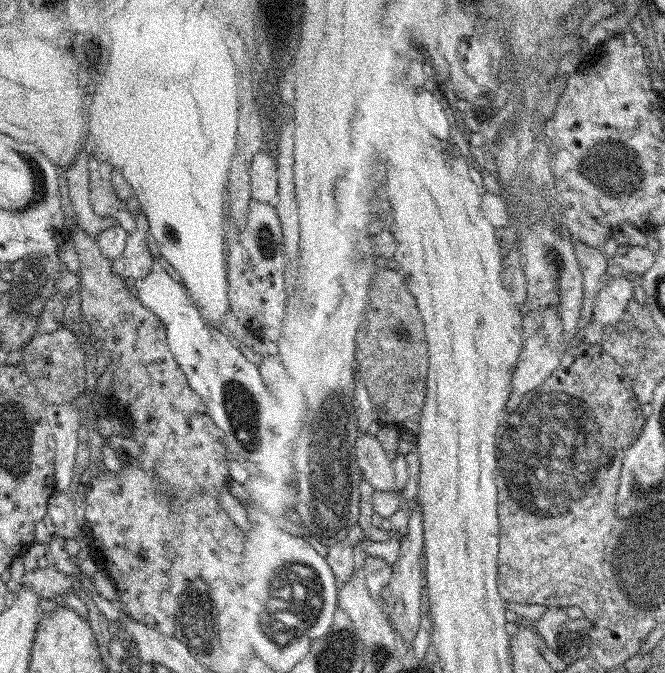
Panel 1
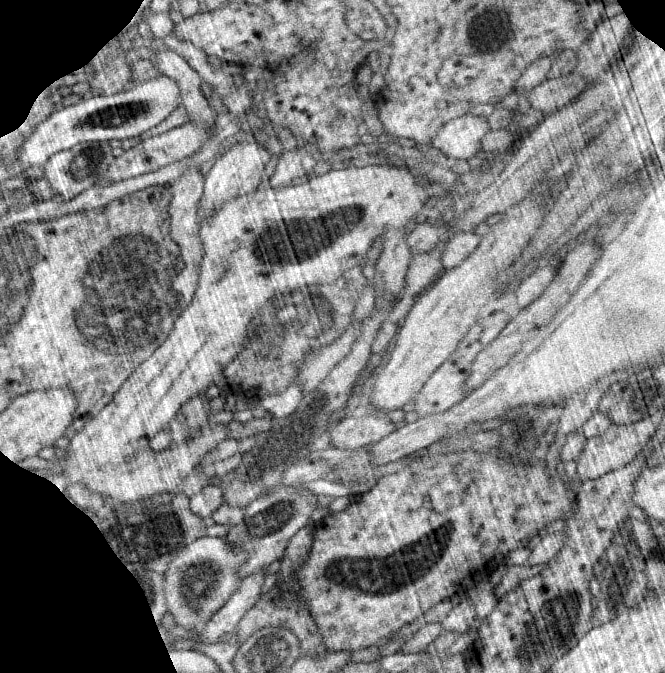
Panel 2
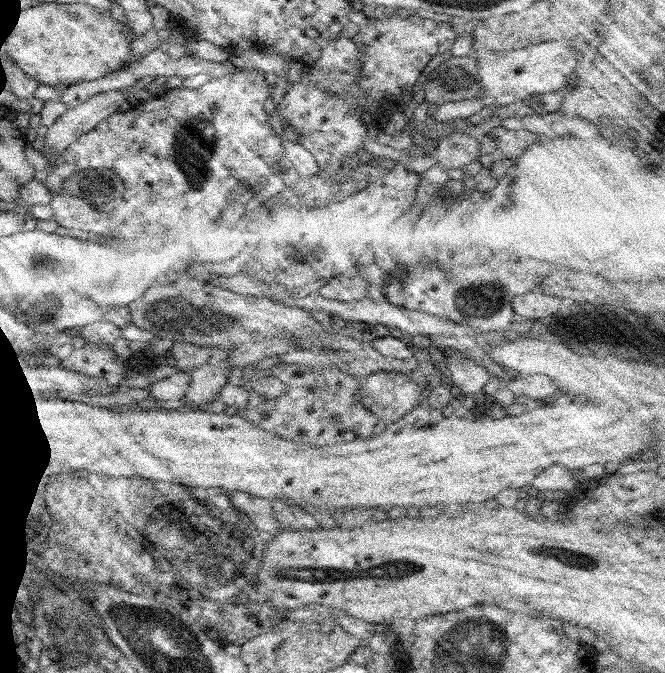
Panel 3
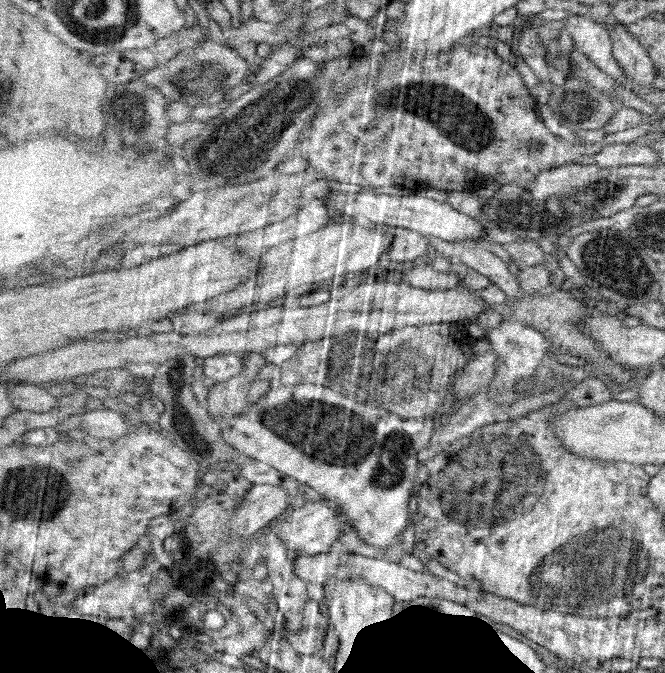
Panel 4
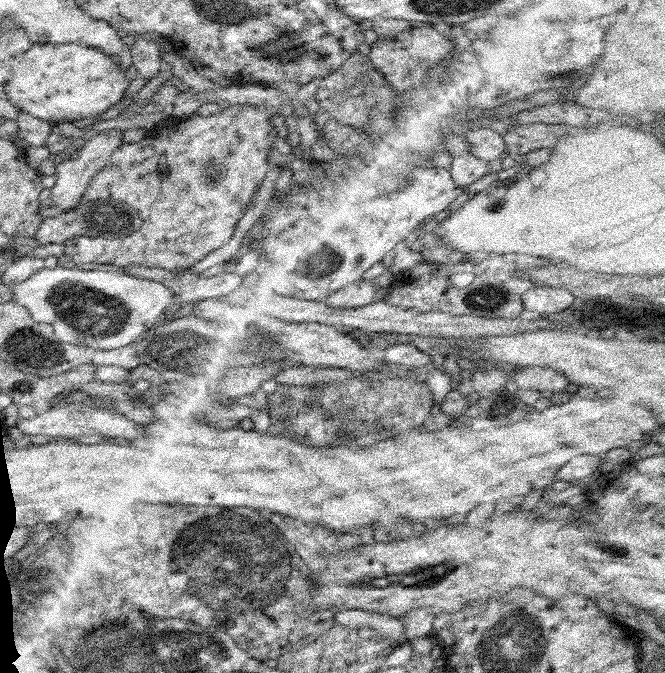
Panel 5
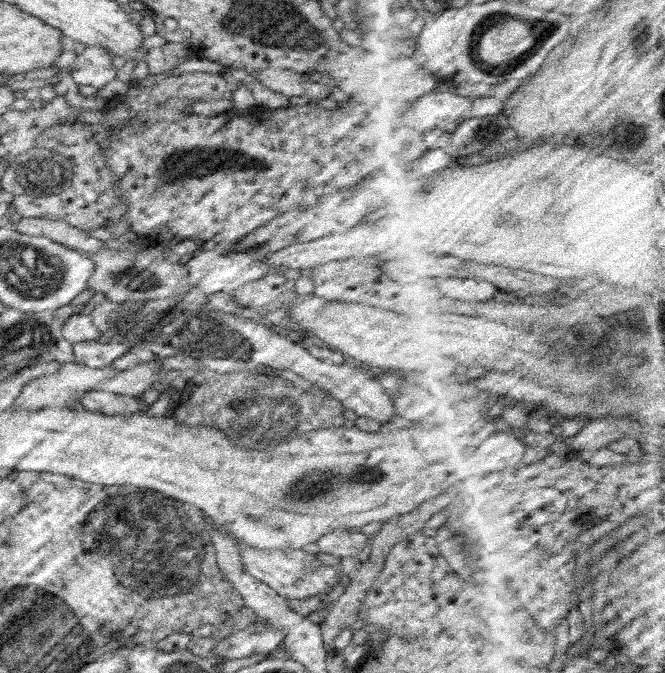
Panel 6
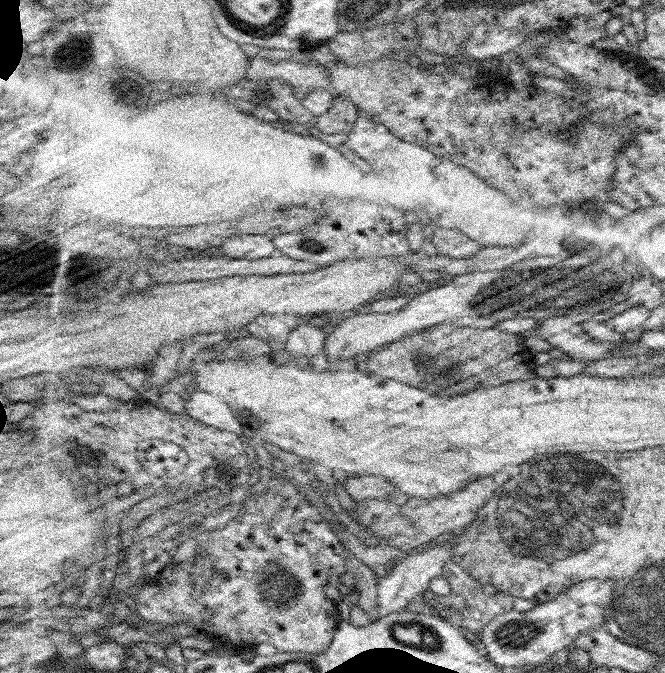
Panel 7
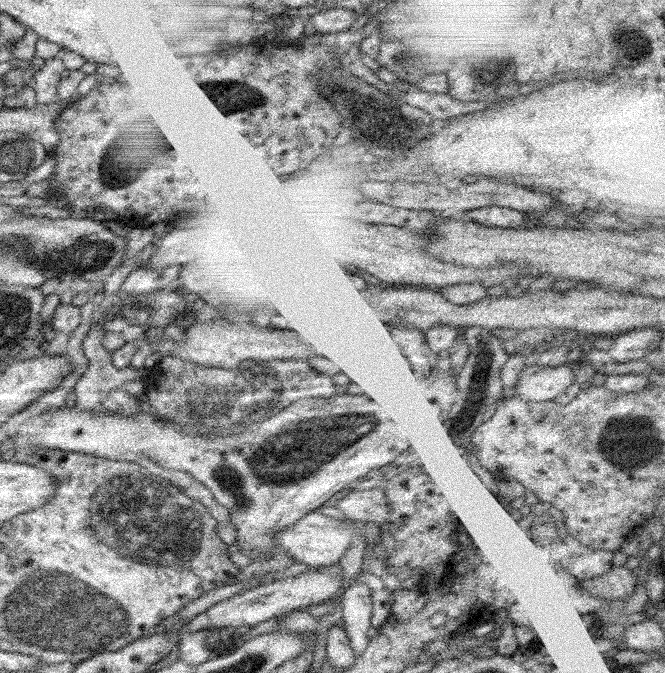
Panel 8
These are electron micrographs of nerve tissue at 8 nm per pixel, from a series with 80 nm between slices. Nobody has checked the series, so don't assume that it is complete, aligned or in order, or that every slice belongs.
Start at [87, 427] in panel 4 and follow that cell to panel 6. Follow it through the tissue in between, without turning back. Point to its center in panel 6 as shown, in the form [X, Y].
[500, 452]

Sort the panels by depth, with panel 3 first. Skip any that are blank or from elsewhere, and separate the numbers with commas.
3, 5, 1, 7, 6, 2, 8, 4

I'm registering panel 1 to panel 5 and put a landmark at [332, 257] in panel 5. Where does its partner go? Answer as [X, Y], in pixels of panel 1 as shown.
[234, 393]

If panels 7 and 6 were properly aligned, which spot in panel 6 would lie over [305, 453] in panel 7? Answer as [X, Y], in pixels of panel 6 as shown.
[399, 508]

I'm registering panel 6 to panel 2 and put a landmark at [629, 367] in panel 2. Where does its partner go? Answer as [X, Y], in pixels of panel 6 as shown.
[498, 167]

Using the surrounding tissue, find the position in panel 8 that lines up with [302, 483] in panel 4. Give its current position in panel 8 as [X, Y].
[333, 496]

